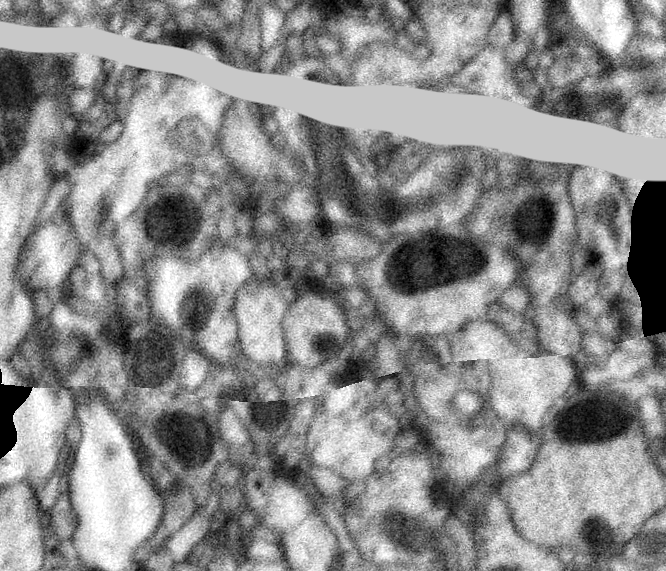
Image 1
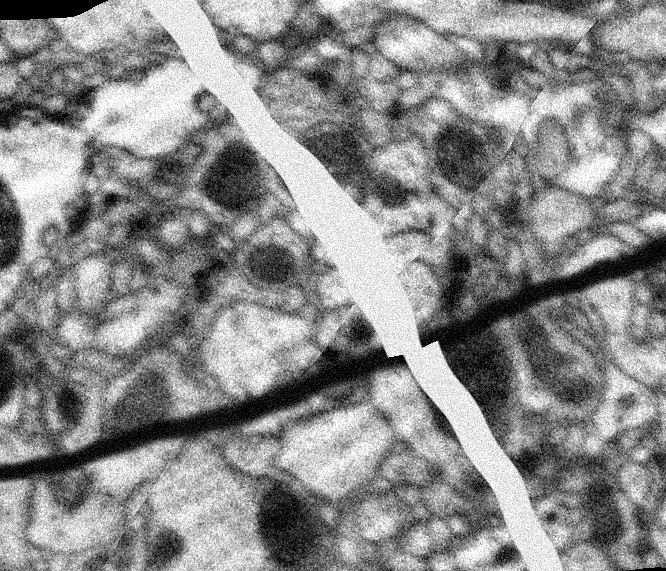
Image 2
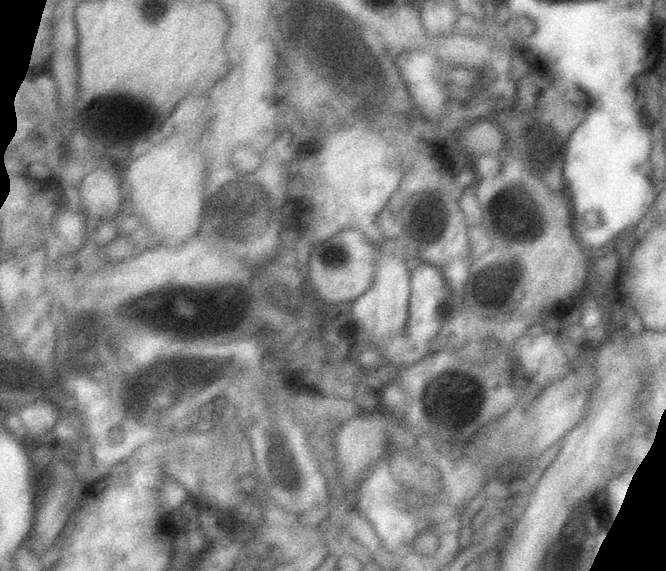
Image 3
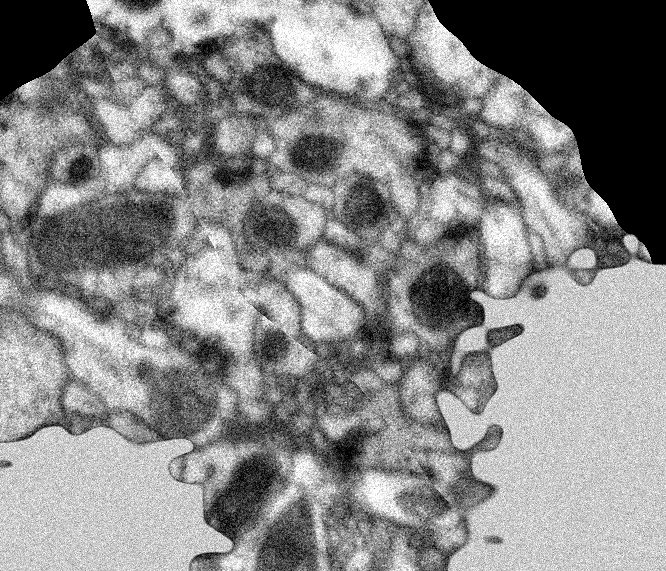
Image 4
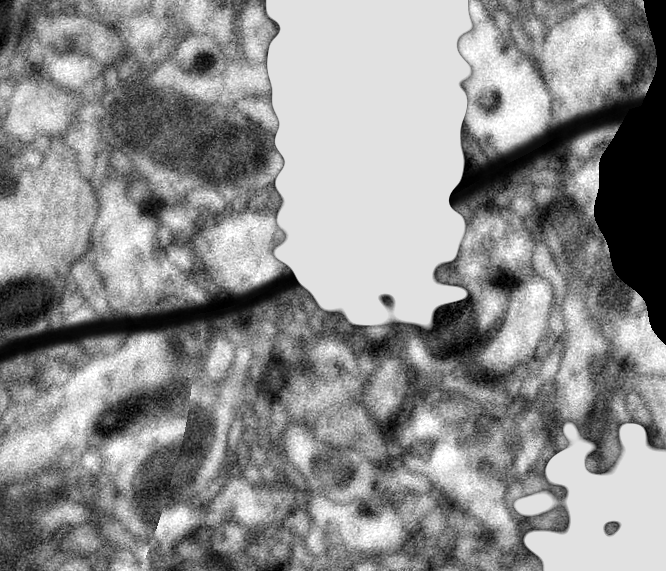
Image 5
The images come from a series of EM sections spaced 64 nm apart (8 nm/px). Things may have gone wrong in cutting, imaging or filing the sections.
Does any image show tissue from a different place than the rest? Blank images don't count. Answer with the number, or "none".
none

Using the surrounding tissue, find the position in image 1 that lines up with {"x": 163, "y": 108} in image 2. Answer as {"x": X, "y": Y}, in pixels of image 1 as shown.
{"x": 110, "y": 494}

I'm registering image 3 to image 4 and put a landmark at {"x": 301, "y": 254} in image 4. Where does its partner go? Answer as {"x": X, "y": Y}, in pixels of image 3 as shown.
{"x": 416, "y": 261}

